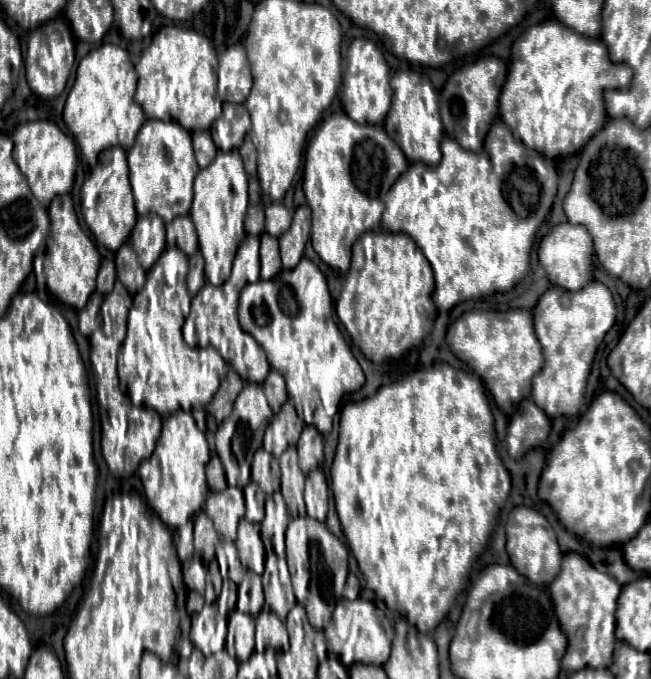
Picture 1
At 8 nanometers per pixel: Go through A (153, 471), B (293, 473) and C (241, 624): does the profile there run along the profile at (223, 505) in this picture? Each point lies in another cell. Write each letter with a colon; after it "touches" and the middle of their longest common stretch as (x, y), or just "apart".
A: touches (205, 500)
B: apart
C: apart

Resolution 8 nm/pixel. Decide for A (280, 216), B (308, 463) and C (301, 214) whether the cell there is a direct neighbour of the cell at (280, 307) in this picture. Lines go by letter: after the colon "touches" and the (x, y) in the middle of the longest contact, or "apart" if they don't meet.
A: apart
B: touches (316, 428)
C: touches (294, 266)

